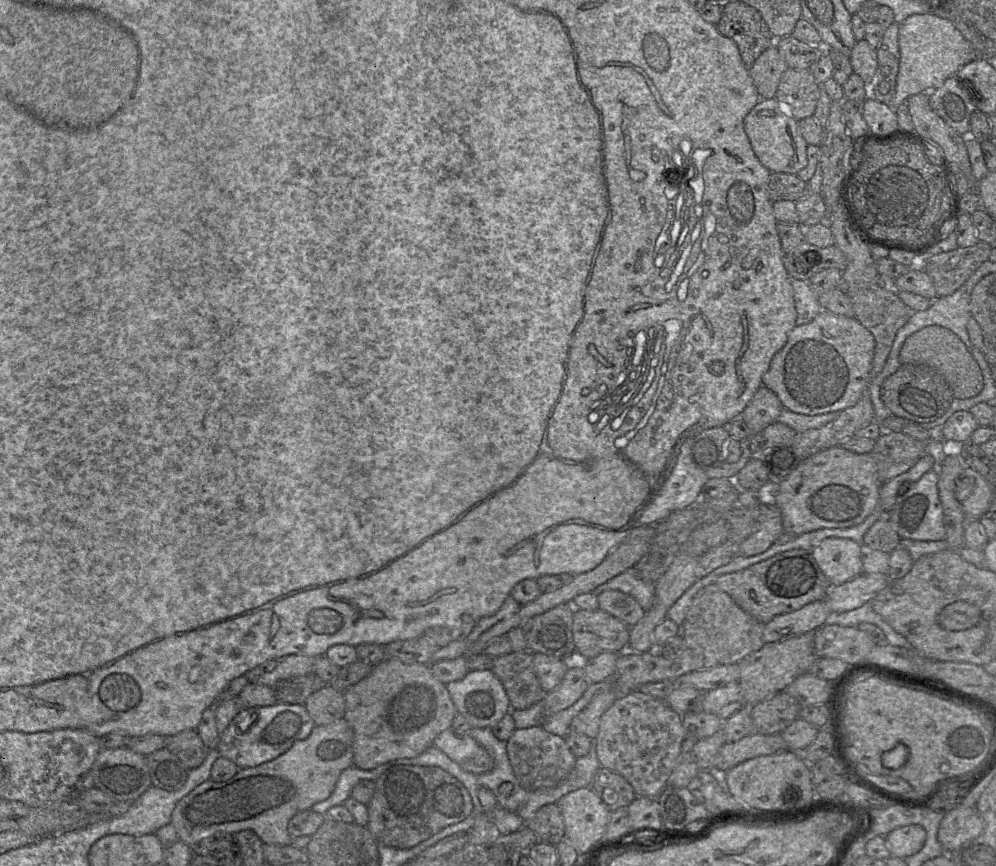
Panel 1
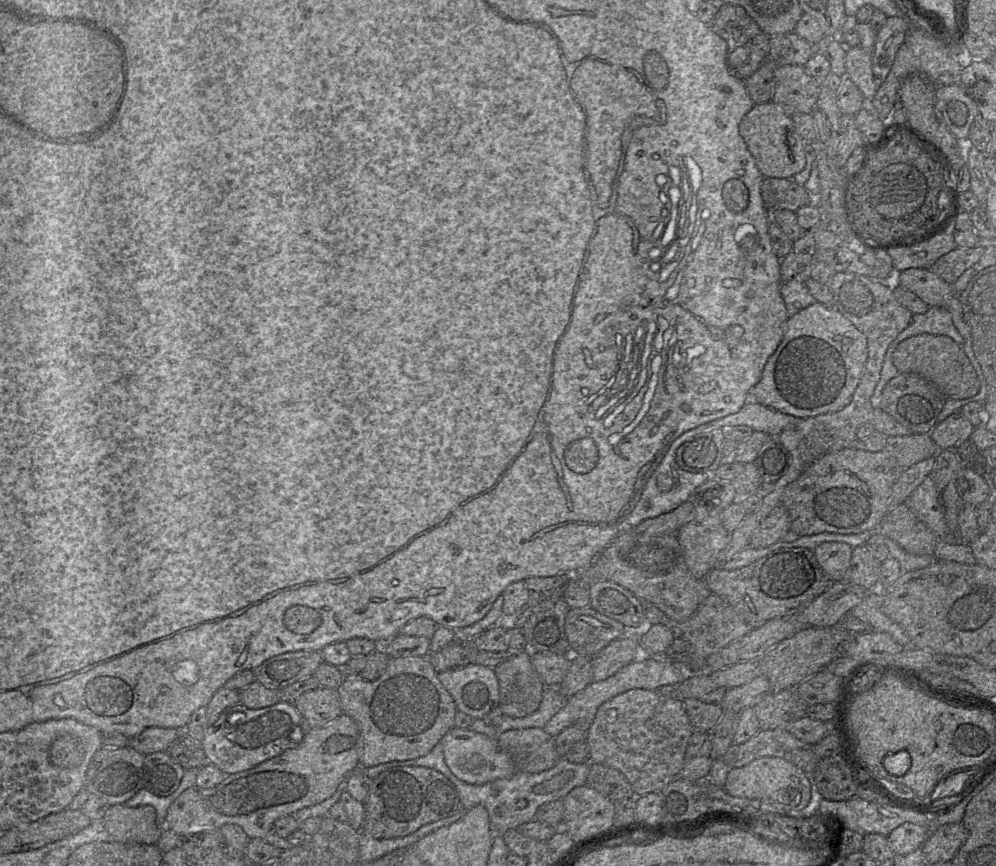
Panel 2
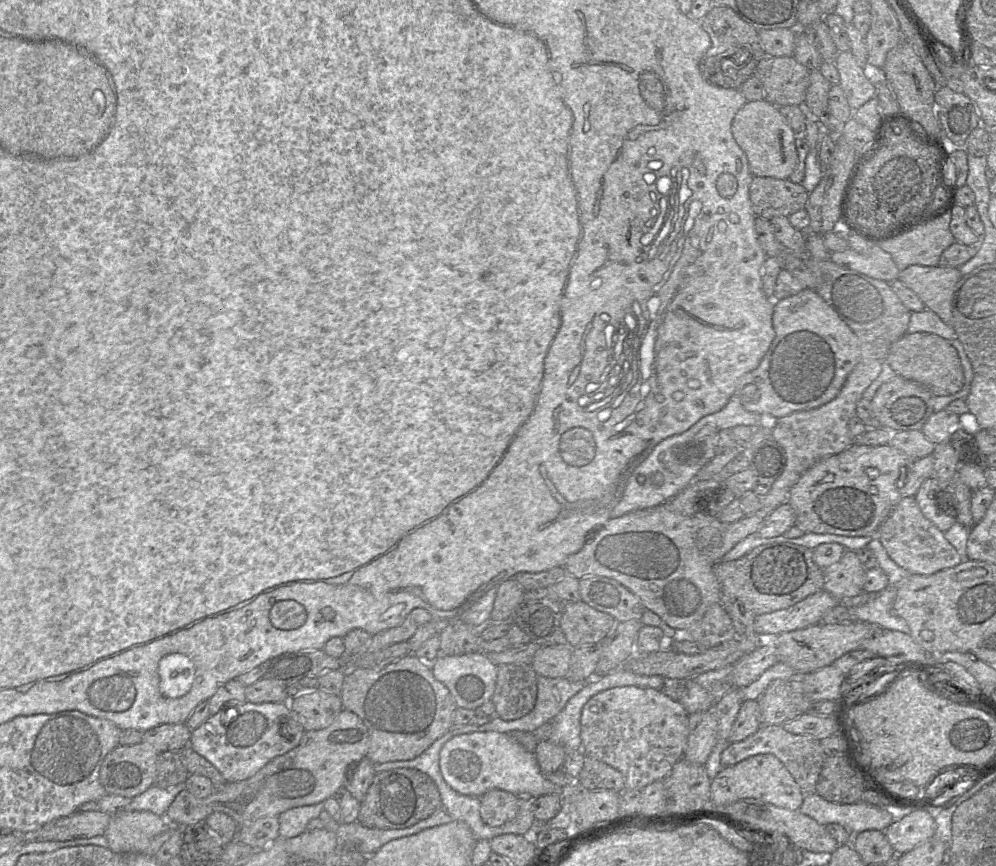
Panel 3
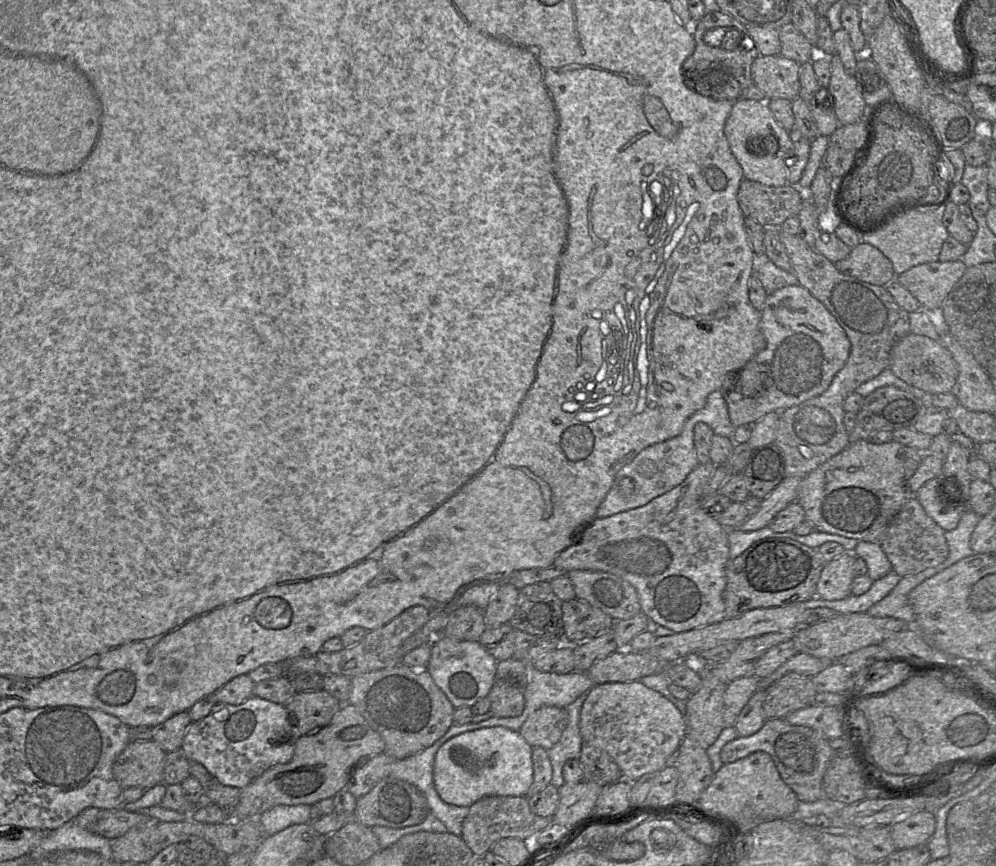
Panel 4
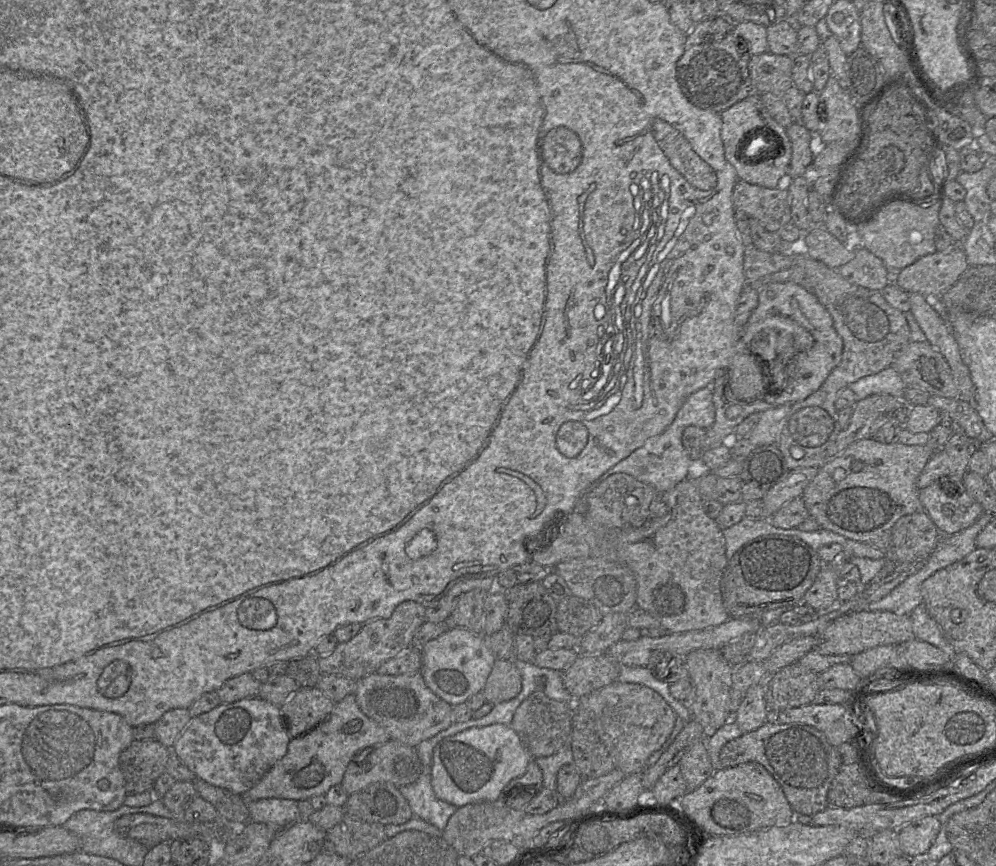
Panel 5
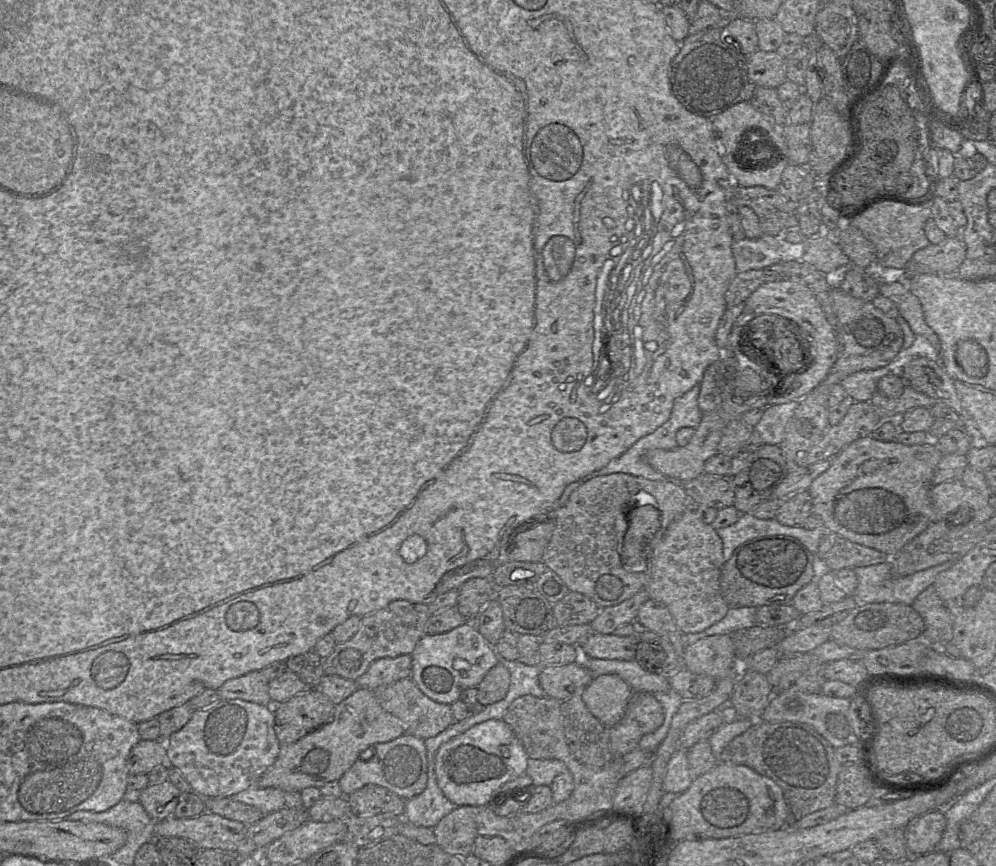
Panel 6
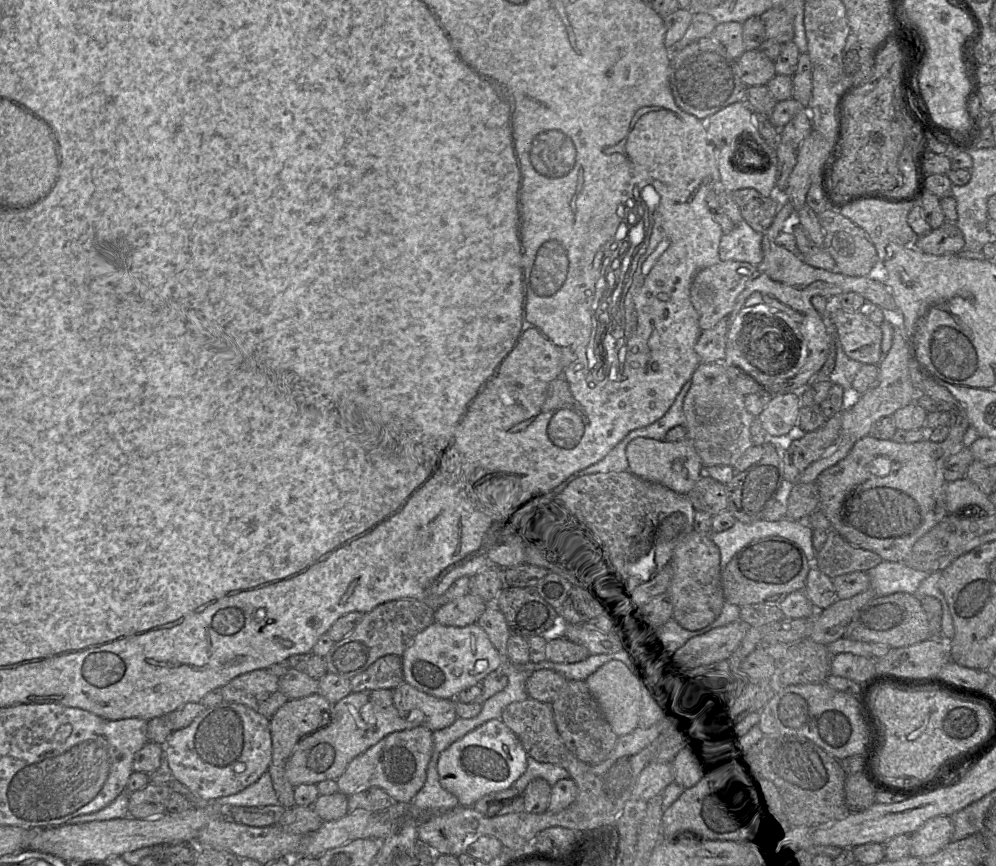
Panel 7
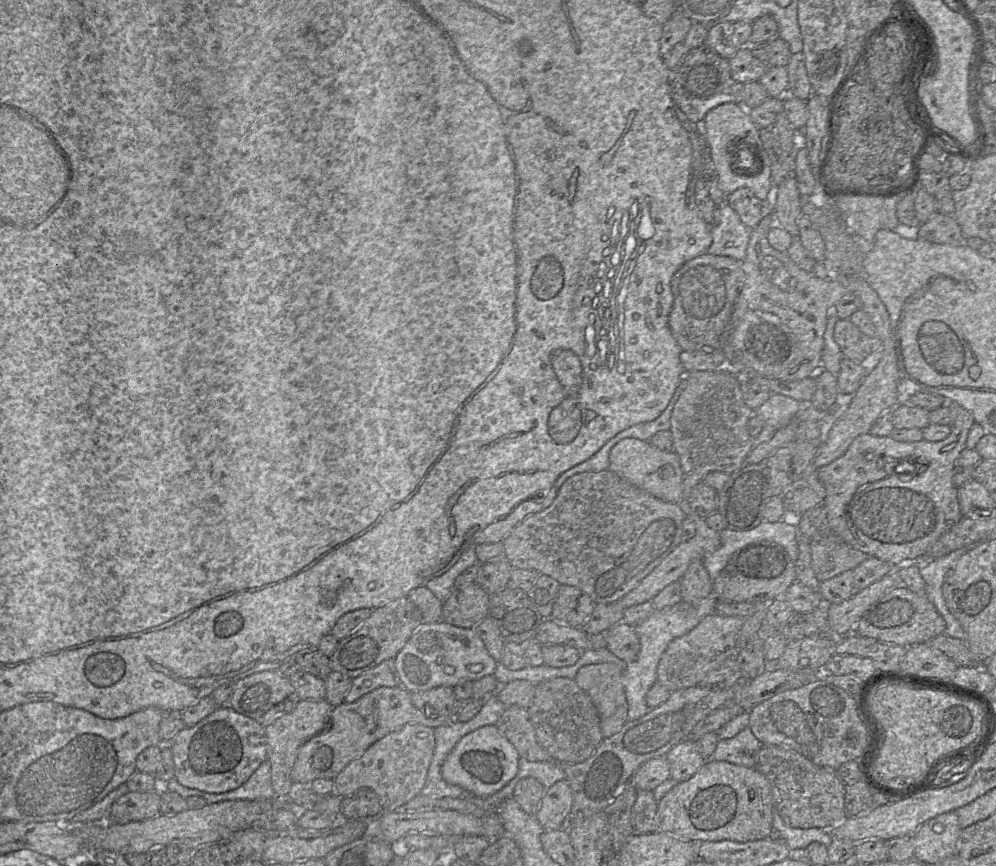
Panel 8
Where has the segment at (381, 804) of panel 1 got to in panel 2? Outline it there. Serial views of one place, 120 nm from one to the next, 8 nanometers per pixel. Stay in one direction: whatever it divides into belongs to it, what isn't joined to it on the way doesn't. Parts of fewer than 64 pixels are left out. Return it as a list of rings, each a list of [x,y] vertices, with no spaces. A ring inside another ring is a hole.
[[[420,766],[392,767],[380,773],[372,780],[363,806],[362,831],[374,839],[402,838],[414,833],[426,824],[449,818],[462,811],[462,804],[454,784],[442,773]]]

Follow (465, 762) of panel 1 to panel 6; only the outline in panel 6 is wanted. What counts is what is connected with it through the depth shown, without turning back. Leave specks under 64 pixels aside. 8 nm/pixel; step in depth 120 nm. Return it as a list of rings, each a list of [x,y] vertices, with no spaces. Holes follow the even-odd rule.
[[[490,719],[441,745],[436,755],[438,785],[458,806],[487,805],[504,783],[525,773],[528,758],[513,729],[503,720]]]

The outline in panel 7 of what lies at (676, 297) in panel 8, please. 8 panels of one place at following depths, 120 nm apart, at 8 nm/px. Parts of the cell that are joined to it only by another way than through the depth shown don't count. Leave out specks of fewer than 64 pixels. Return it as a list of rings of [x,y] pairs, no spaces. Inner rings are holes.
[[[720,261],[699,271],[693,279],[690,299],[699,316],[701,331],[713,328],[721,319],[728,317],[736,300],[747,284],[758,275],[757,266],[739,261]]]

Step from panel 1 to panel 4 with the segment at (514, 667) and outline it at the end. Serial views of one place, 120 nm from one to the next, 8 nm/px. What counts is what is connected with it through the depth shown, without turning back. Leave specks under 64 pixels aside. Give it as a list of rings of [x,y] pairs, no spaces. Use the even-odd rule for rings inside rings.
[[[496,680],[487,697],[493,717],[512,718],[520,716],[524,711],[524,689],[507,681]]]

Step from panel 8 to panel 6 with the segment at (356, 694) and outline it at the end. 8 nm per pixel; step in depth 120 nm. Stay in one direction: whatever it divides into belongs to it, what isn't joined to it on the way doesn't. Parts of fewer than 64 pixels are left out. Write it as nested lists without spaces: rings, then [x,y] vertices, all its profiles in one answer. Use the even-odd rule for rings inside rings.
[[[403,654],[395,658],[381,658],[374,661],[356,681],[359,688],[377,691],[398,680],[410,677],[411,673],[412,657]]]

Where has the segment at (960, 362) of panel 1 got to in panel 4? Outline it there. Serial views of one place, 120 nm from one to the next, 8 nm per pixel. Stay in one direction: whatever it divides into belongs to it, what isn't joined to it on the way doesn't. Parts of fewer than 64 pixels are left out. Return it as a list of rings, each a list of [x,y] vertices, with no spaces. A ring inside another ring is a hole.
[[[909,333],[900,339],[892,348],[889,368],[896,377],[923,393],[954,393],[957,365],[950,351],[941,342],[926,336]]]

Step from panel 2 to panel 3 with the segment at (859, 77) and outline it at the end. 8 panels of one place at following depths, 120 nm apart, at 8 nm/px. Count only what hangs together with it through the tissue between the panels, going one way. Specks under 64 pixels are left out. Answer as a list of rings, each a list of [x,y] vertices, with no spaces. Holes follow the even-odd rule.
[[[851,51],[839,52],[834,62],[835,62],[836,68],[839,73],[839,83],[838,84],[842,88],[846,96],[846,99],[848,101],[848,104],[853,111],[857,110],[862,105],[864,105],[868,100],[876,96],[875,77],[869,72],[867,68],[867,63],[865,67],[859,66],[854,55],[851,53]]]

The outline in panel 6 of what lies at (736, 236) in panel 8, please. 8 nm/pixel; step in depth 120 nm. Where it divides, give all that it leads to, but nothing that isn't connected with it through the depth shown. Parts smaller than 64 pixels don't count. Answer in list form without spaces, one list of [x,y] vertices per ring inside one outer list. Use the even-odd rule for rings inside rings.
[[[763,234],[757,239],[743,238],[732,243],[732,253],[737,273],[748,270],[764,269],[783,261],[783,252],[792,250],[794,244],[788,243],[782,236]]]

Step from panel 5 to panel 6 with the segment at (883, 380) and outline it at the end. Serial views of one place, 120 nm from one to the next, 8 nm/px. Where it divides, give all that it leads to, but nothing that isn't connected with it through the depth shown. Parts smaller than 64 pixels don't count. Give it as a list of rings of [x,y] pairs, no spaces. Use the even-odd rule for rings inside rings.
[[[895,366],[859,371],[844,378],[840,384],[855,402],[871,401],[879,394],[877,390],[879,380],[894,370],[897,370]]]

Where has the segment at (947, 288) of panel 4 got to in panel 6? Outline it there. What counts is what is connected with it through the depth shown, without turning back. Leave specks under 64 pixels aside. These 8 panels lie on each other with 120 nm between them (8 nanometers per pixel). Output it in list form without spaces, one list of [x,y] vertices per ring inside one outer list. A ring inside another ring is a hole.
[[[960,236],[929,244],[914,253],[904,268],[905,281],[921,274],[955,275],[966,259],[966,244]]]

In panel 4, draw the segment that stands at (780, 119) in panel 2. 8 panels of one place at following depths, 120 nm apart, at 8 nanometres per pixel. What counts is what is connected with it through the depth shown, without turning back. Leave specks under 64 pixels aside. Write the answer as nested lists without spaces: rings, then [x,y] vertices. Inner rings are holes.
[[[743,97],[734,101],[725,122],[724,134],[732,154],[743,170],[744,178],[766,186],[780,187],[788,184],[788,170],[792,161],[789,162],[788,167],[788,163],[784,159],[780,159],[777,153],[778,149],[782,149],[784,153],[790,154],[793,160],[794,145],[790,139],[789,131],[777,123],[766,102]],[[761,145],[763,148],[766,147],[769,153],[761,154]]]

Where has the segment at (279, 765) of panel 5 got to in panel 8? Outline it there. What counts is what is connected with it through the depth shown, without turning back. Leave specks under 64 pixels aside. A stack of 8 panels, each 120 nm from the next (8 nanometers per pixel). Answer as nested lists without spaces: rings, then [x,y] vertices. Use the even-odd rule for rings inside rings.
[[[402,686],[380,687],[365,694],[352,703],[342,702],[335,706],[332,713],[332,722],[321,734],[317,734],[306,741],[300,748],[291,771],[293,782],[311,783],[318,778],[334,778],[353,760],[359,758],[373,743],[394,732],[407,724],[422,724],[436,728],[448,721],[454,721],[449,717],[427,718],[425,714],[414,706],[411,699],[411,692]]]

